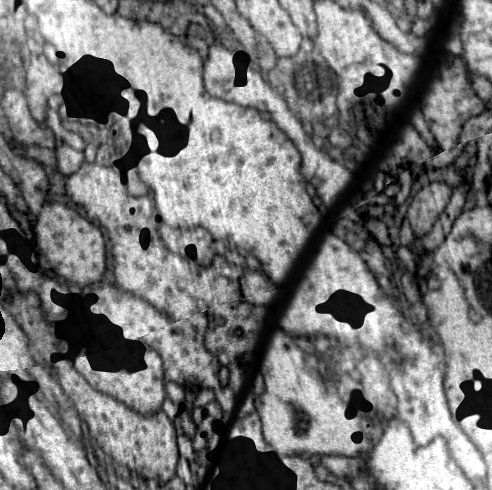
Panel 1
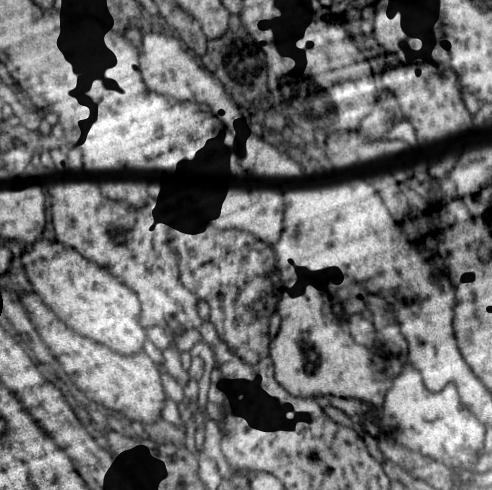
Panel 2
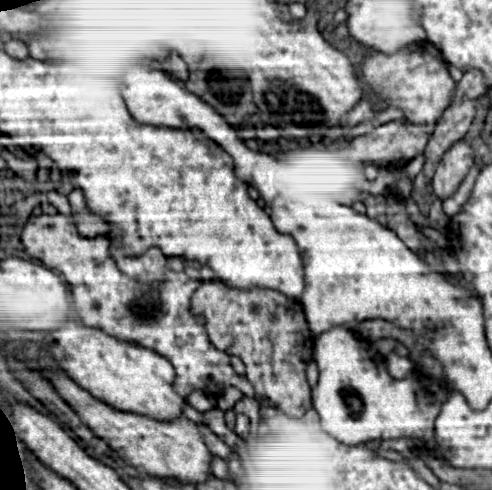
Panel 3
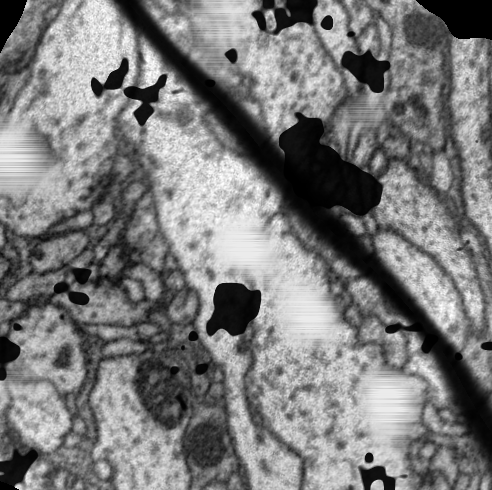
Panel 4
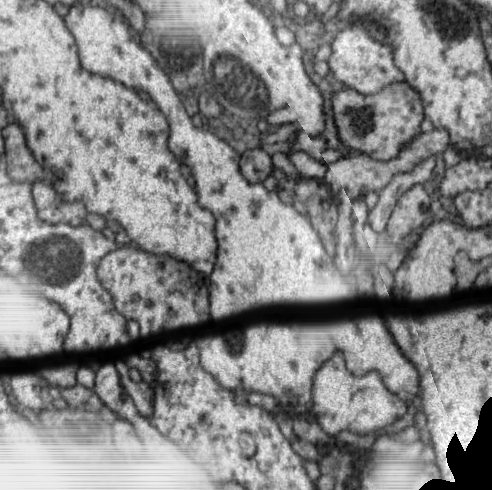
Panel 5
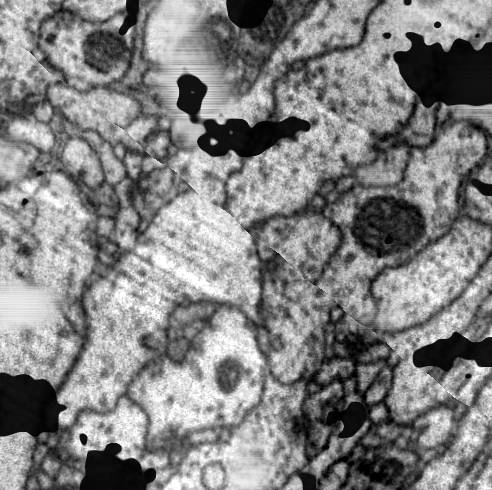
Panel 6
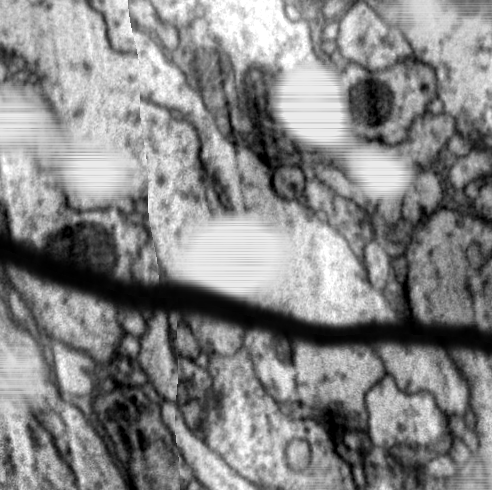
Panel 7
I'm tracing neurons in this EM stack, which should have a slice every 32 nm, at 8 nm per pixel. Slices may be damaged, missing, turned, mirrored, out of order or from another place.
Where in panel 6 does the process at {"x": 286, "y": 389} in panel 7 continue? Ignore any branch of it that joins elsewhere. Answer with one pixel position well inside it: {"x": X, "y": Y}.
{"x": 221, "y": 379}

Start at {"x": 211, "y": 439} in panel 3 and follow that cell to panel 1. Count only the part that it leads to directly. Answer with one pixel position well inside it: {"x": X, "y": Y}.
{"x": 184, "y": 448}

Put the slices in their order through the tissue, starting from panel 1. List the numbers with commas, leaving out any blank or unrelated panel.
1, 2, 3, 4, 5, 6, 7

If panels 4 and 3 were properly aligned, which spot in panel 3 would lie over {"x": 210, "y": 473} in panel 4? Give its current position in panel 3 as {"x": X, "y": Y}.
{"x": 205, "y": 63}

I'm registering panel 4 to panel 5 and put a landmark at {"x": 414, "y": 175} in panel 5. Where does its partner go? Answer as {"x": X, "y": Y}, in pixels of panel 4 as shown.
{"x": 36, "y": 286}

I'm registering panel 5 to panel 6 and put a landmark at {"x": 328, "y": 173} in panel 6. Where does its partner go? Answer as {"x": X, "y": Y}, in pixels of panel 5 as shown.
{"x": 112, "y": 209}

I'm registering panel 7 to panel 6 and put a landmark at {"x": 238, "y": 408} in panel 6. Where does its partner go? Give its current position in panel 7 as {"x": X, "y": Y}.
{"x": 275, "y": 382}

